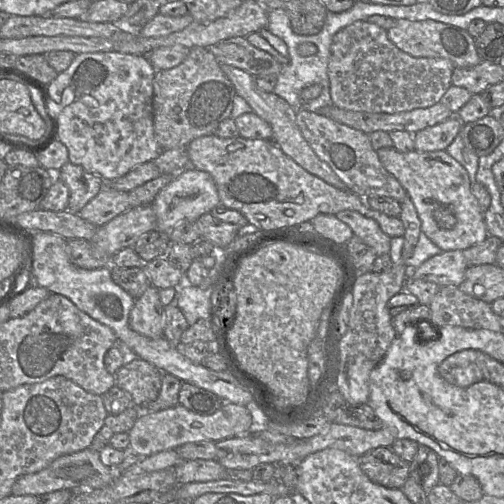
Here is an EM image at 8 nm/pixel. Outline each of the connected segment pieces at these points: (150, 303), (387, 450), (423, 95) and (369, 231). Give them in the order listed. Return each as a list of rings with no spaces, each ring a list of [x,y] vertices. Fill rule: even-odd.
[[[150,286],[137,299],[129,315],[129,326],[139,334],[150,338],[163,336],[164,307],[160,303],[159,289]]]
[[[377,447],[360,456],[359,464],[368,478],[386,488],[401,488],[409,478],[410,463],[398,456],[391,447]]]
[[[356,21],[338,31],[332,40],[331,53],[328,62],[327,74],[329,79],[330,96],[333,105],[347,111],[365,112],[365,113],[387,113],[395,114],[400,112],[411,111],[417,108],[428,108],[440,102],[442,96],[452,85],[452,74],[454,71],[453,64],[442,58],[416,58],[398,49],[388,38],[386,30],[370,23],[368,21]]]
[[[342,210],[335,216],[347,224],[353,234],[371,247],[377,256],[389,253],[391,238],[381,230],[375,220],[352,210]]]

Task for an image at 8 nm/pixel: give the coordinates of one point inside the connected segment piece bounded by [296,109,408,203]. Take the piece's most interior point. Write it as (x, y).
(348, 152)

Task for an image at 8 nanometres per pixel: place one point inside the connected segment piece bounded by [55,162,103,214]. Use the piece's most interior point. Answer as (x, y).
(83, 186)

